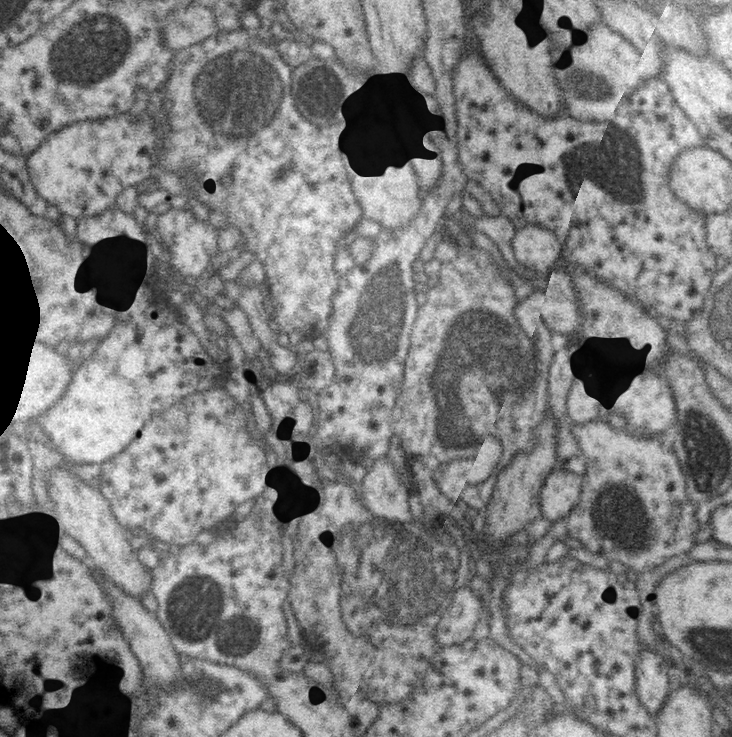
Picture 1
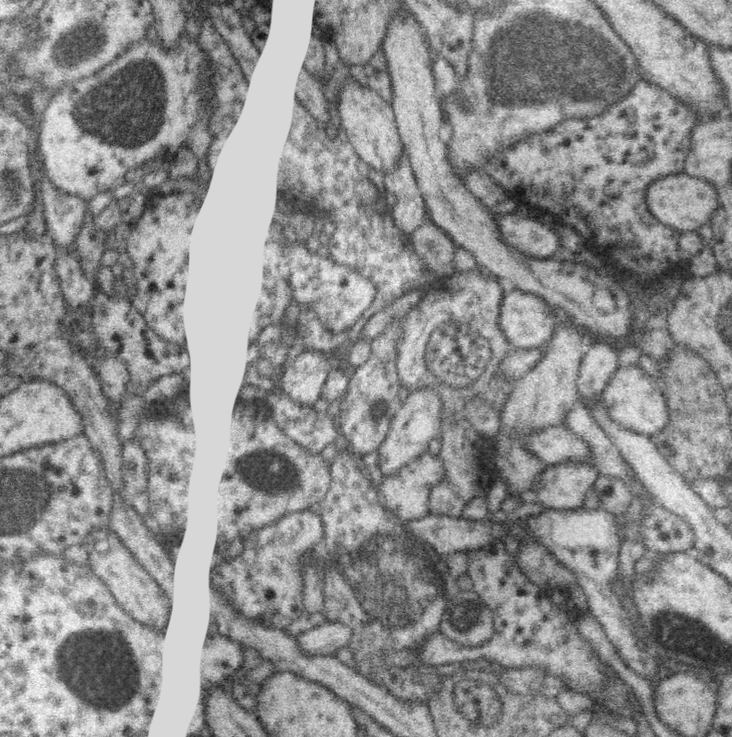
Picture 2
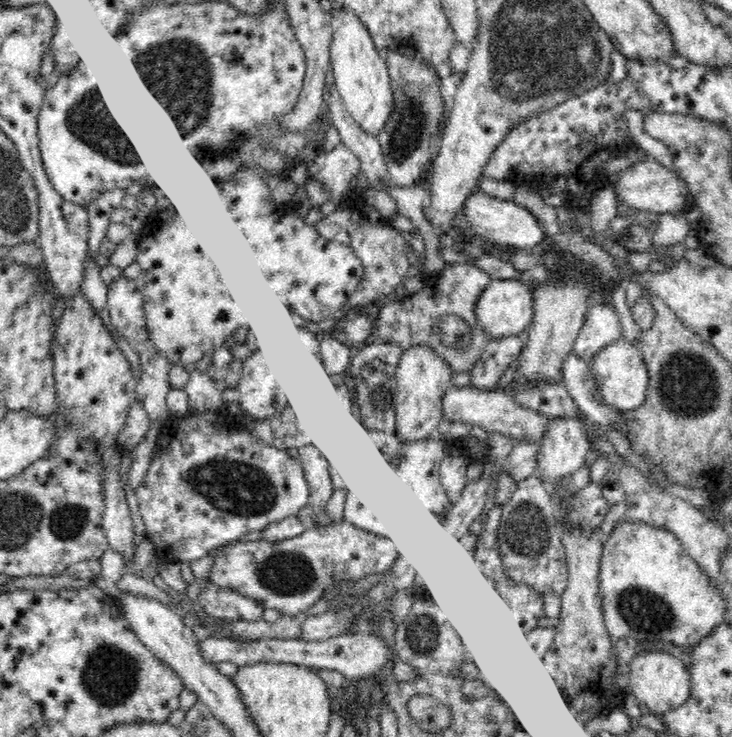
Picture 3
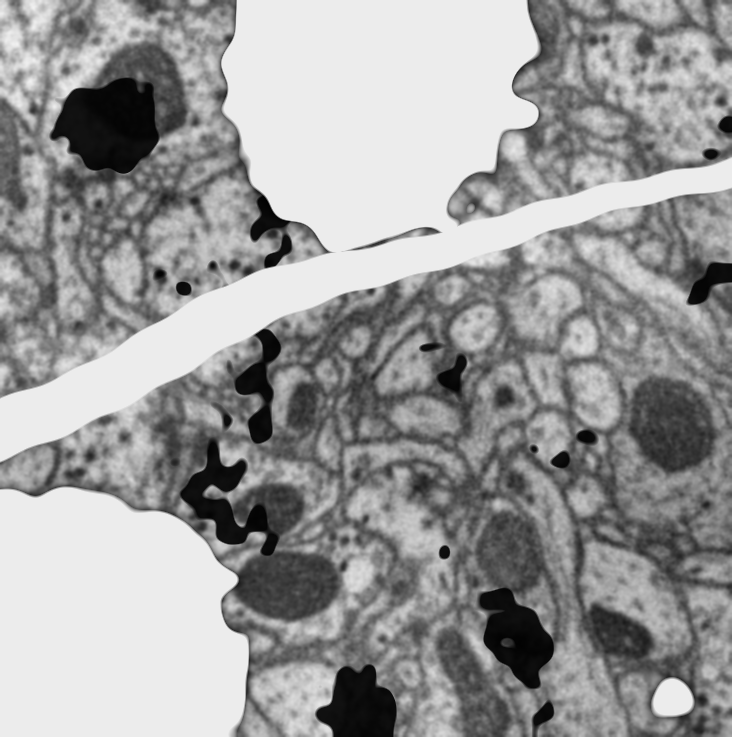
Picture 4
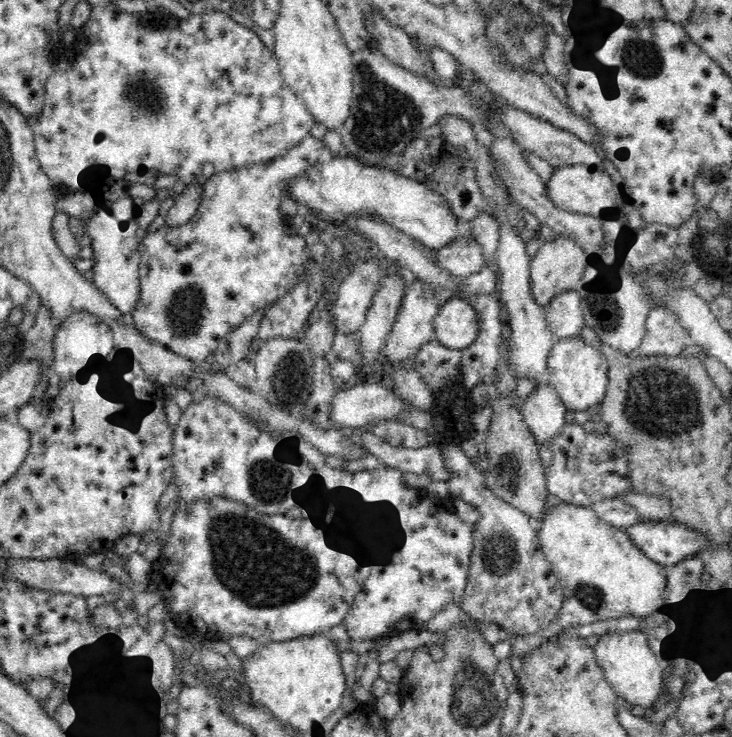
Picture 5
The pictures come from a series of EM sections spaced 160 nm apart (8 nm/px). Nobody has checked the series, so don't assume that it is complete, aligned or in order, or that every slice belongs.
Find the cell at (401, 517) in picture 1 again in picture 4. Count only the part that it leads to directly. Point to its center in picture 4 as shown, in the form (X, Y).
(409, 368)

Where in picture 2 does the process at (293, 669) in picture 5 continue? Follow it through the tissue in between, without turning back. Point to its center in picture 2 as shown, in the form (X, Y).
(308, 721)

